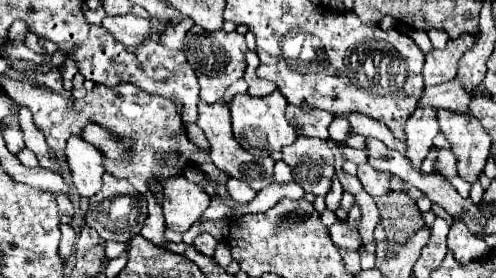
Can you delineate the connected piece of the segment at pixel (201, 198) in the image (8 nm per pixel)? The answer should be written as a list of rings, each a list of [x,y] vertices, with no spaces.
[[[171,176],[163,182],[163,214],[167,228],[175,232],[187,232],[201,218],[209,202],[207,192],[187,182],[185,176]]]

